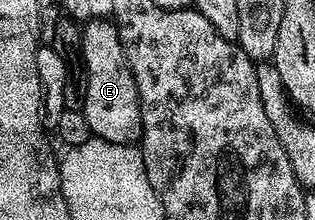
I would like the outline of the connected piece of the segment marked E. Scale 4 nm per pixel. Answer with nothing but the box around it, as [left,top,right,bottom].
[81,19,141,145]

